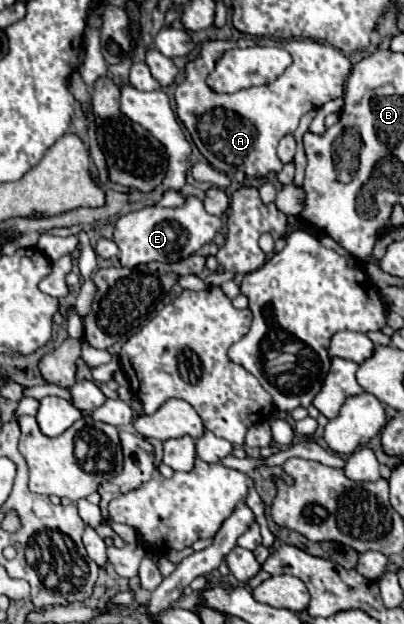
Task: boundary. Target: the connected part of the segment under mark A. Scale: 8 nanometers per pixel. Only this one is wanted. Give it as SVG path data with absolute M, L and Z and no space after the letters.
M246 37L245 40L236 41L235 46L230 41L204 43L200 55L186 65L186 79L176 87L174 99L180 121L190 131L196 147L214 169L226 175L244 171L250 179L264 179L270 173L280 173L282 161L276 155L278 141L296 131L300 117L310 109L322 107L326 101L344 95L344 81L350 75L352 63L346 55L342 55L340 49L328 43L318 43L312 39L276 41L276 45L288 49L294 59L282 77L270 85L242 89L232 95L214 93L206 85L206 77L222 54L235 47L252 45L252 39Z

